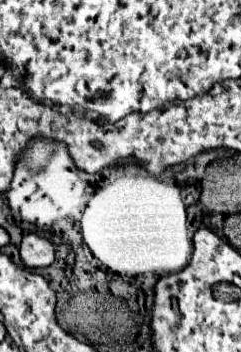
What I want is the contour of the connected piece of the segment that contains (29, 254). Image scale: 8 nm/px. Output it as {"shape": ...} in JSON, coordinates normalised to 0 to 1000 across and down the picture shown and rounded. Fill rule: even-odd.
{"shape":[[[116,665],[91,676],[83,733],[108,761],[191,761],[224,744],[224,693],[149,665]]]}

